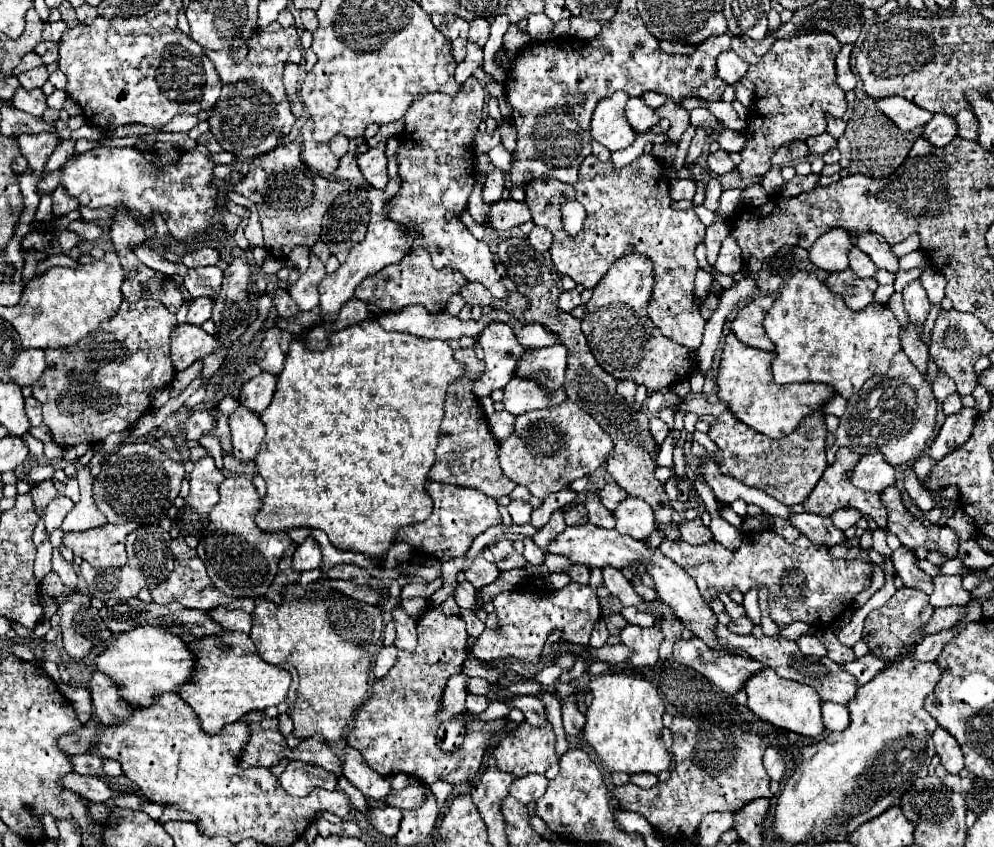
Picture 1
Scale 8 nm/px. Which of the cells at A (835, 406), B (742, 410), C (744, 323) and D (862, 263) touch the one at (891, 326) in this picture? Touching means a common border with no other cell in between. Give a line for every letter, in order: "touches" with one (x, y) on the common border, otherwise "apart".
A: touches (842, 396)
B: touches (797, 382)
C: touches (765, 329)
D: apart

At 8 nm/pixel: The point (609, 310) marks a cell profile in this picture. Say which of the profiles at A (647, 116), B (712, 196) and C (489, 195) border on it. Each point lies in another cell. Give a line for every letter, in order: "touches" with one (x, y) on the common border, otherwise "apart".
A: apart
B: apart
C: apart

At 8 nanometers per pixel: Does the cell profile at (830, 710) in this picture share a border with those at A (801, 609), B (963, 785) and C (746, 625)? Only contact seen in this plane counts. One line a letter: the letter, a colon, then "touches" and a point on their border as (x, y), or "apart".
A: apart
B: apart
C: apart

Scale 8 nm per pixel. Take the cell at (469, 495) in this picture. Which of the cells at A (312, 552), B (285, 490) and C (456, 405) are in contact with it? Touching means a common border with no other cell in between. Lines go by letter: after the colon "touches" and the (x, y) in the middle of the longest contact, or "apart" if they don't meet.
A: apart
B: touches (422, 520)
C: touches (464, 486)

